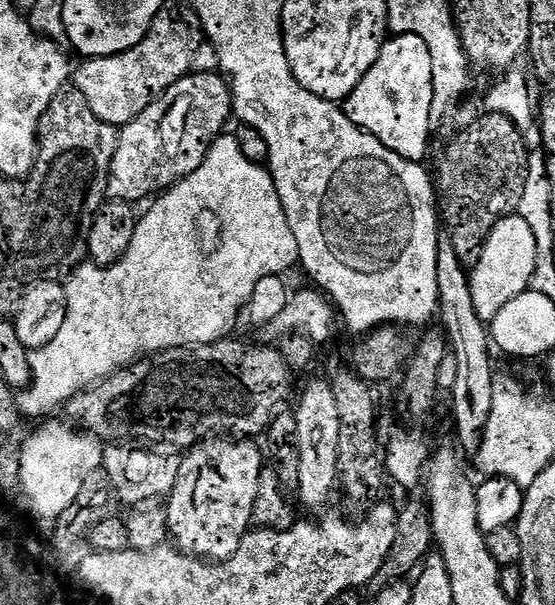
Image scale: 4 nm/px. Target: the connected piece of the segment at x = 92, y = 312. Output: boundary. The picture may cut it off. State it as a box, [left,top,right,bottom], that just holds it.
[26,136,300,417]

